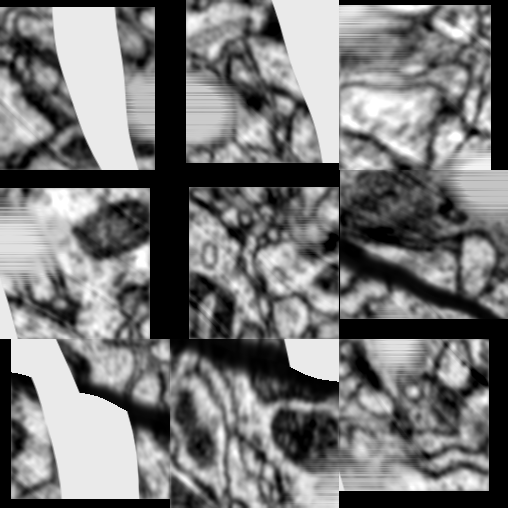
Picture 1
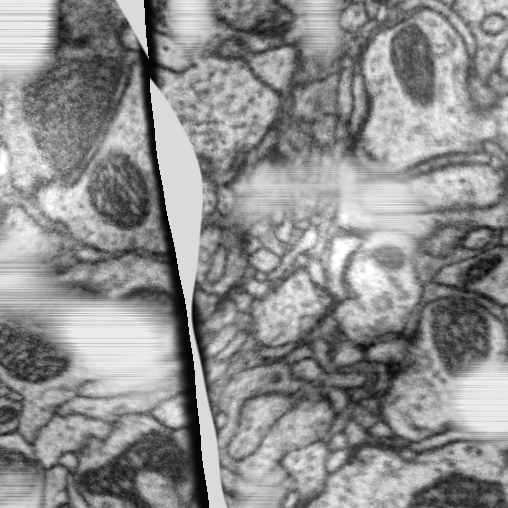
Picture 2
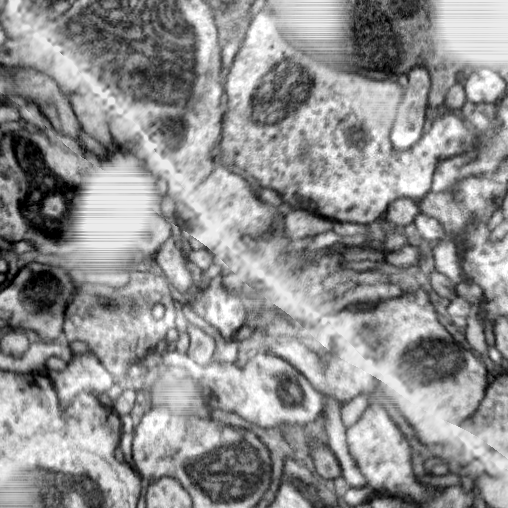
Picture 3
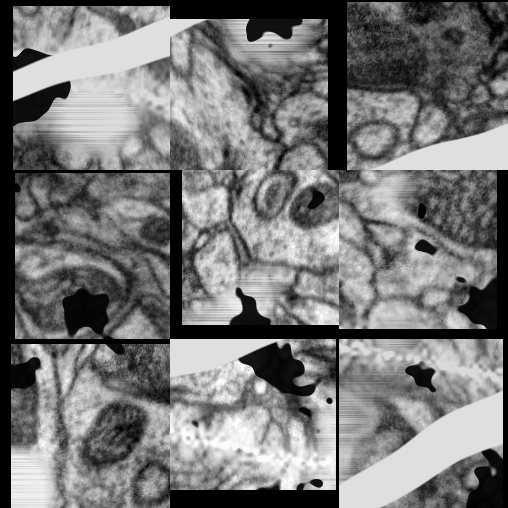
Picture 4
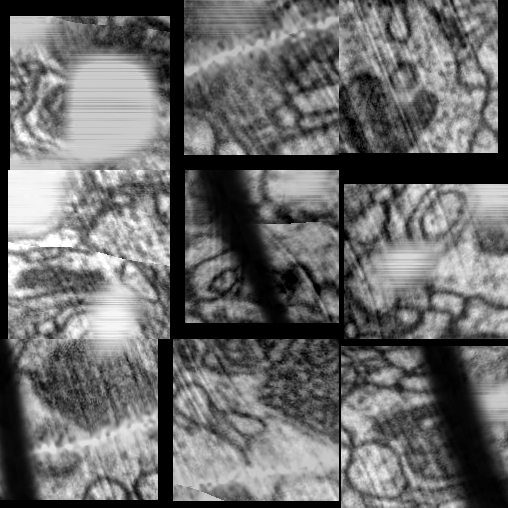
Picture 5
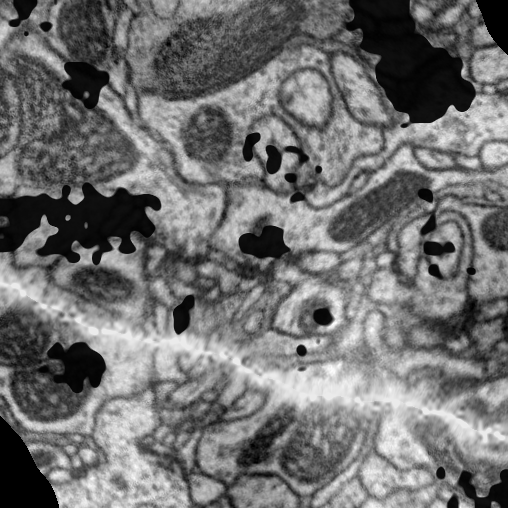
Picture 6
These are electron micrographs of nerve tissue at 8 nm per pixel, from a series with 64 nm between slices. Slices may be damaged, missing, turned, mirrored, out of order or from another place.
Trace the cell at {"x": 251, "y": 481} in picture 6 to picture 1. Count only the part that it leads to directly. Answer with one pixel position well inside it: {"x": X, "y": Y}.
{"x": 292, "y": 317}

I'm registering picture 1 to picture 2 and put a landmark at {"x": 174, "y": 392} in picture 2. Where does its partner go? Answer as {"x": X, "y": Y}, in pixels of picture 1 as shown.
{"x": 255, "y": 505}

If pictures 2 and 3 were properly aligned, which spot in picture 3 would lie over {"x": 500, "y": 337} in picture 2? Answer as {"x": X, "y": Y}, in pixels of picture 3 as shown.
{"x": 232, "y": 507}

